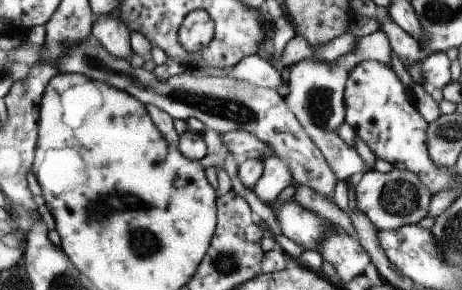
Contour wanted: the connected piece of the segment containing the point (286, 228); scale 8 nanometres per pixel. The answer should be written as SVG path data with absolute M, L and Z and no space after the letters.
M293 197L282 205L274 201L271 207L278 217L278 223L282 223L282 234L296 241L298 245L306 247L306 250L318 252L320 243L326 239L326 235L334 229L339 229L334 222L306 211Z

